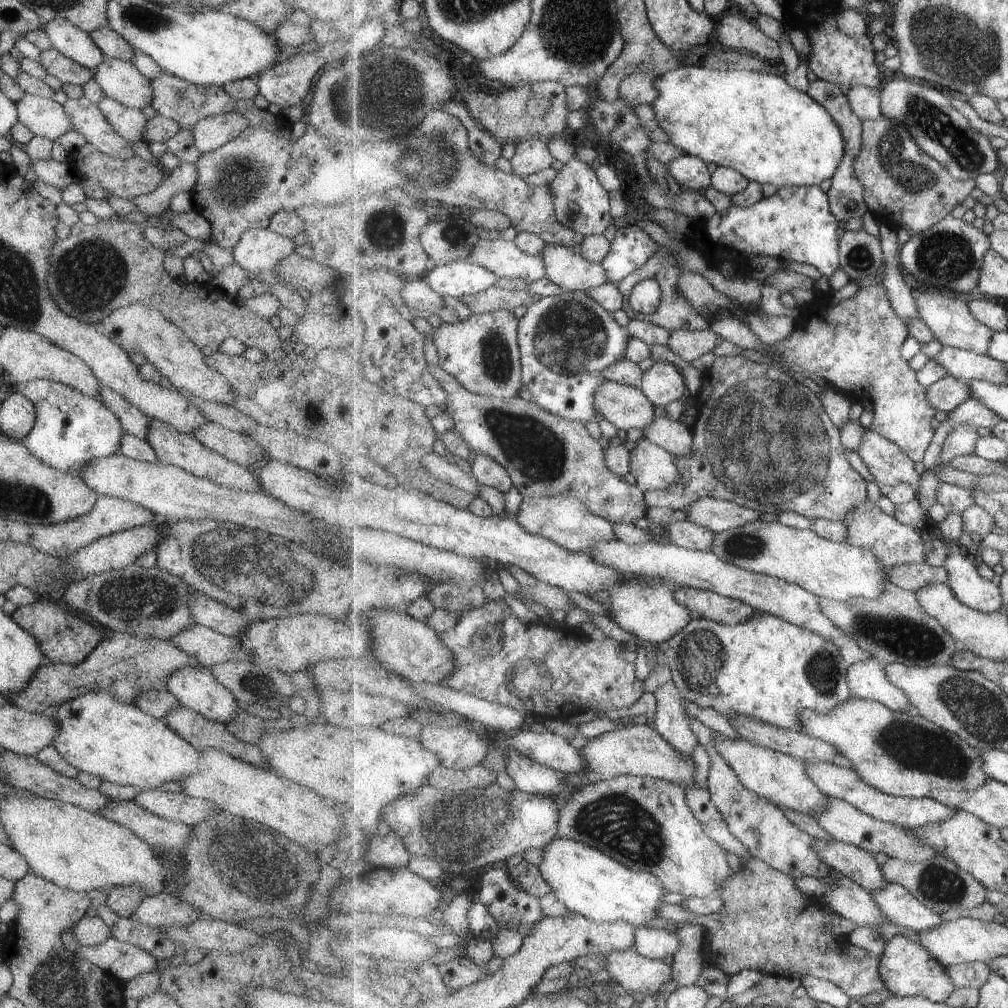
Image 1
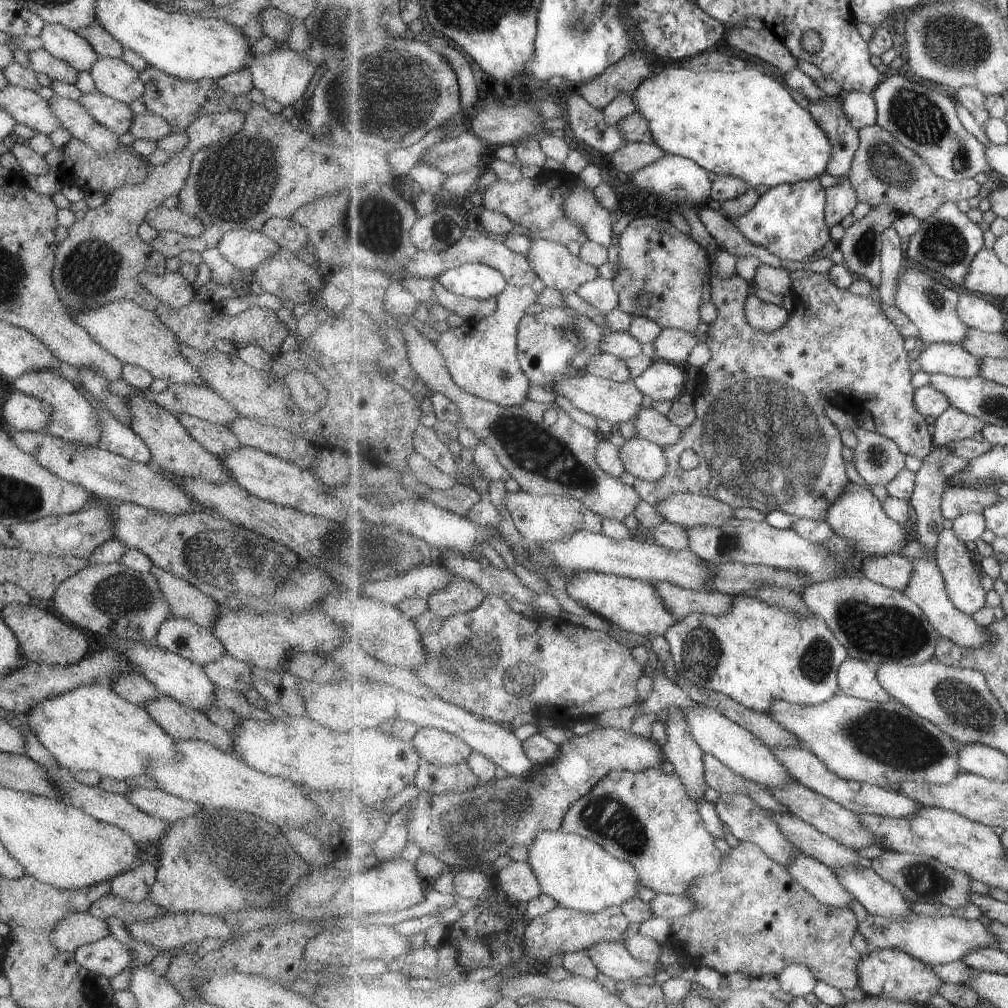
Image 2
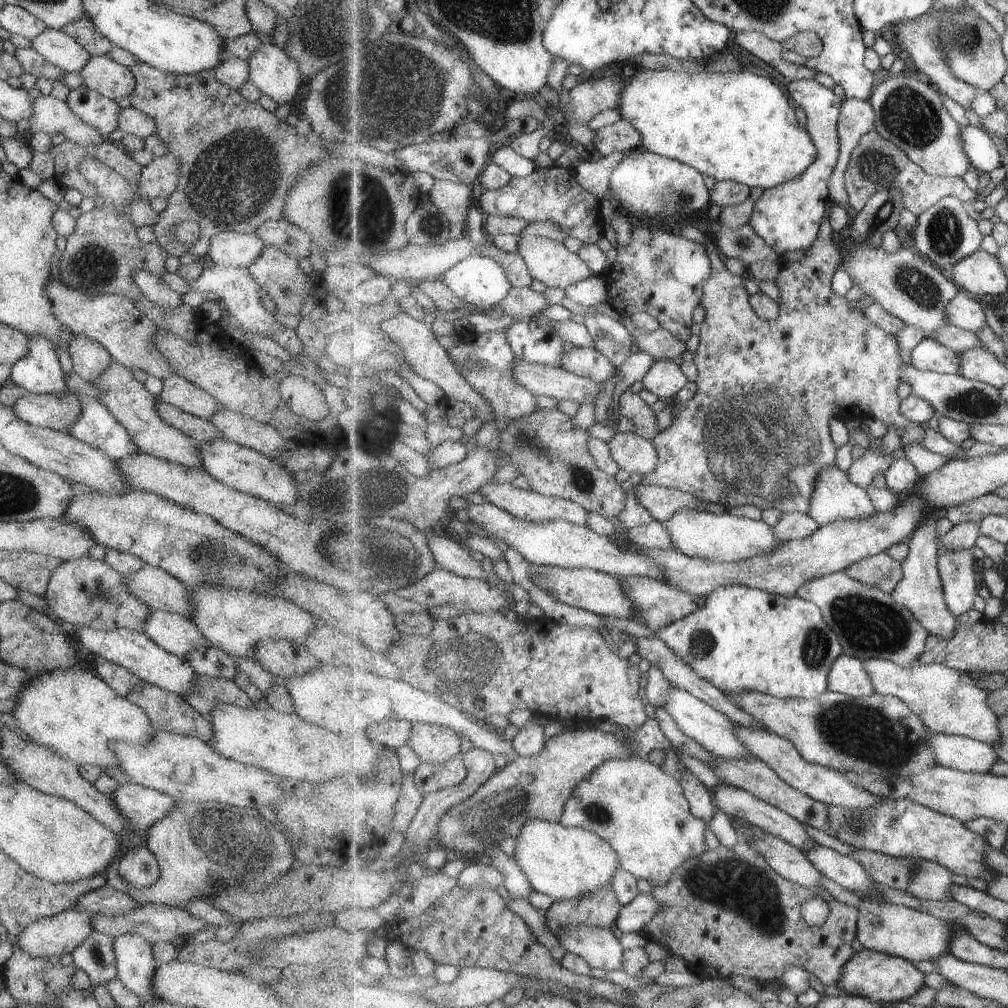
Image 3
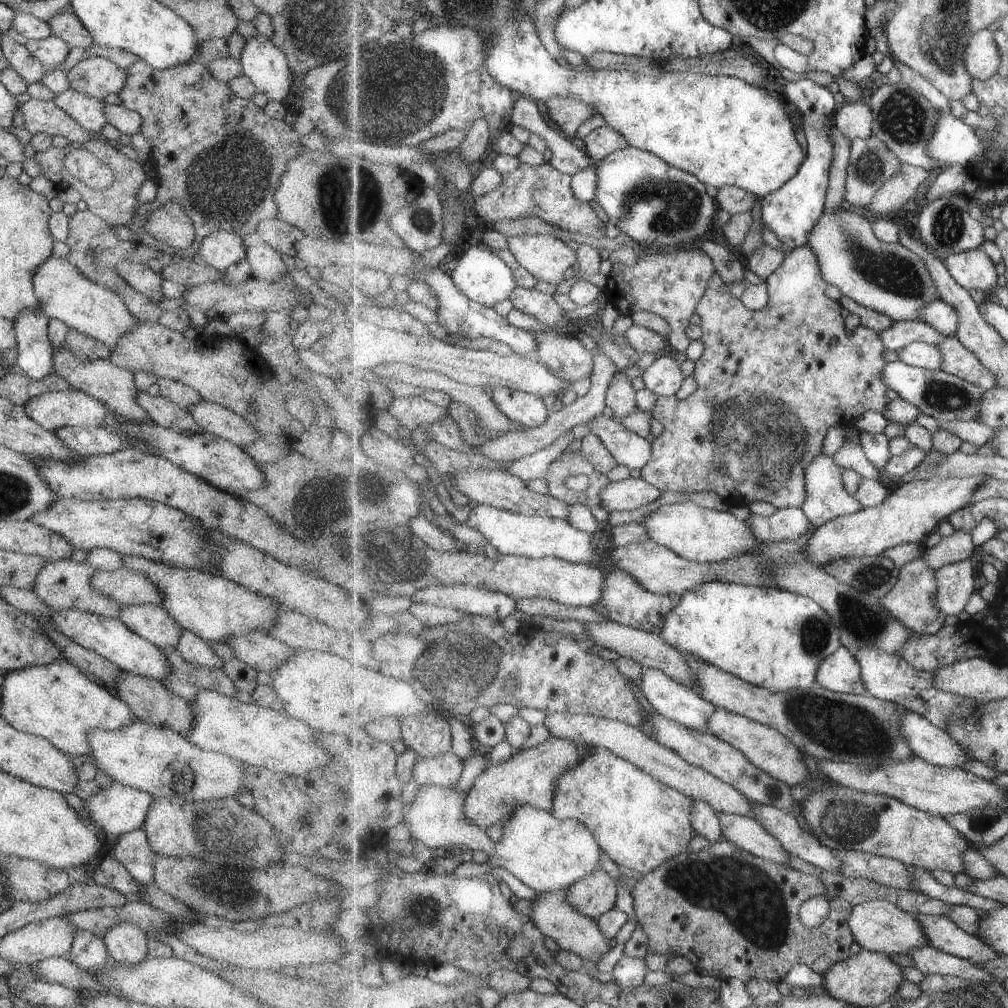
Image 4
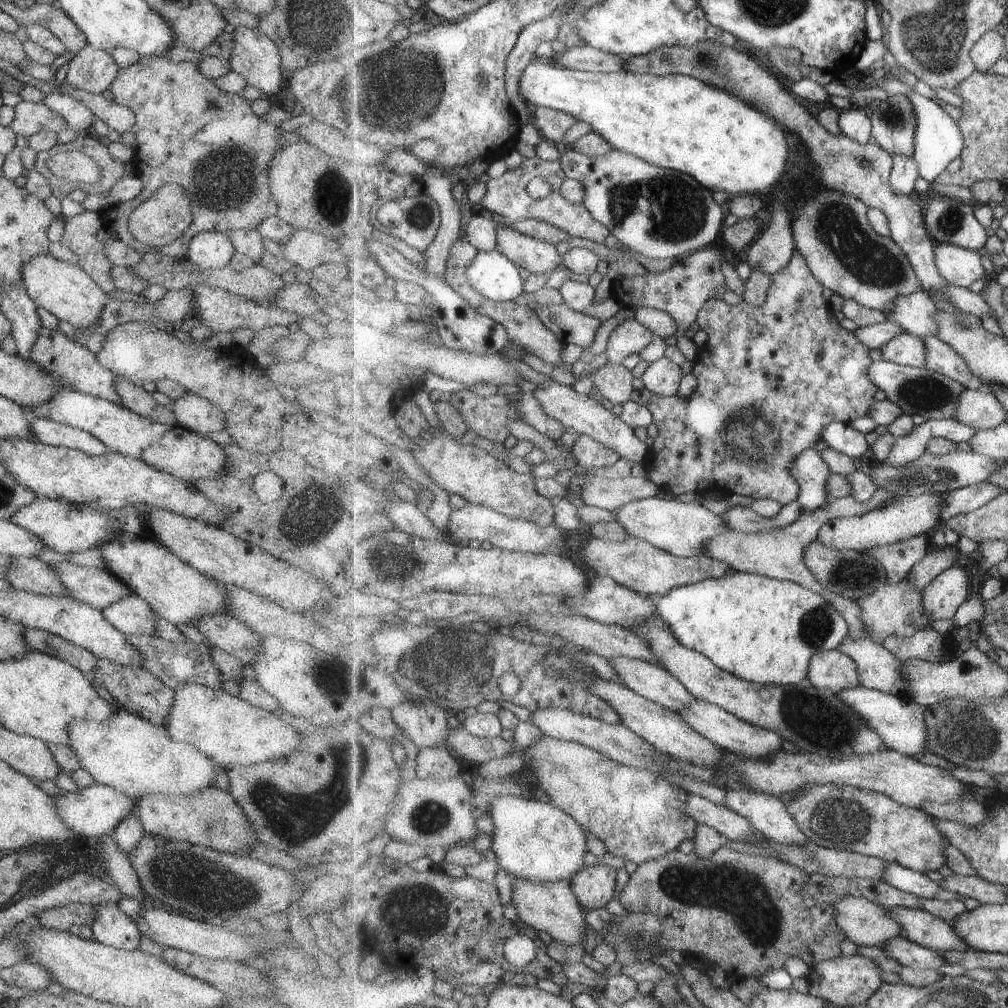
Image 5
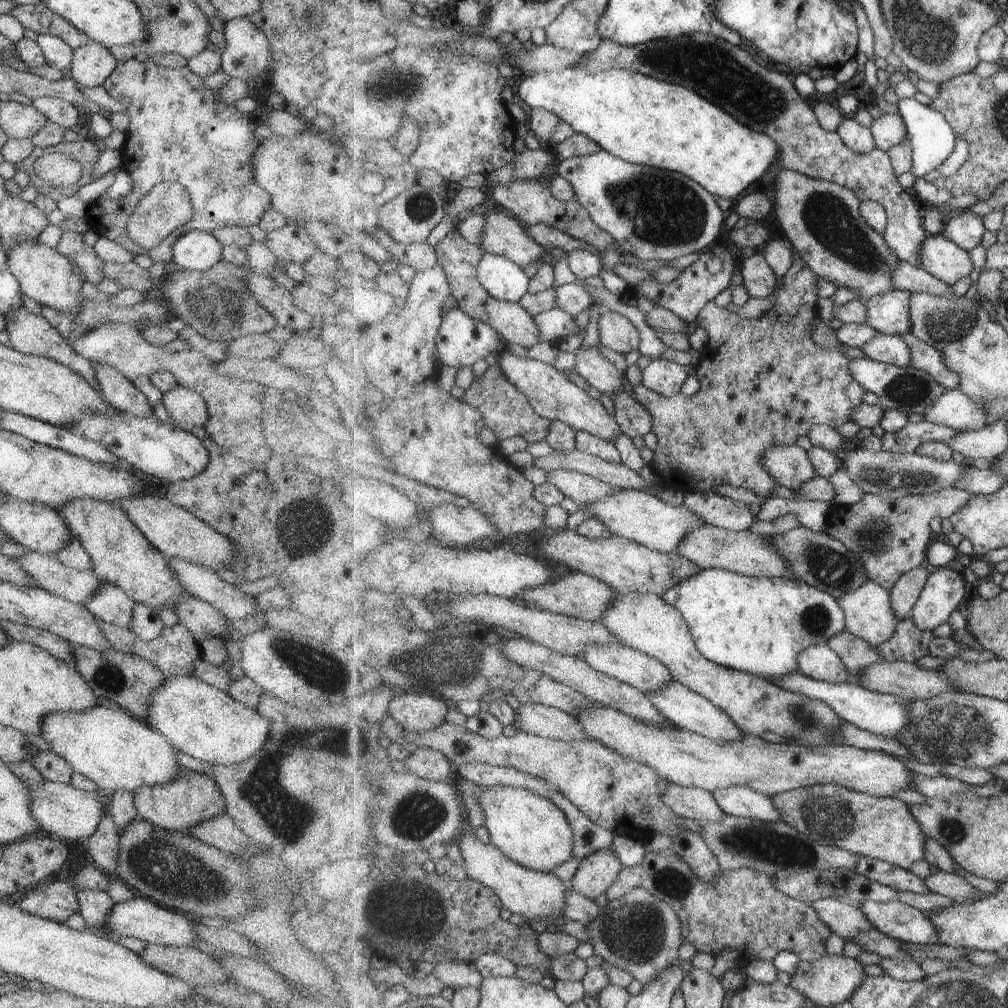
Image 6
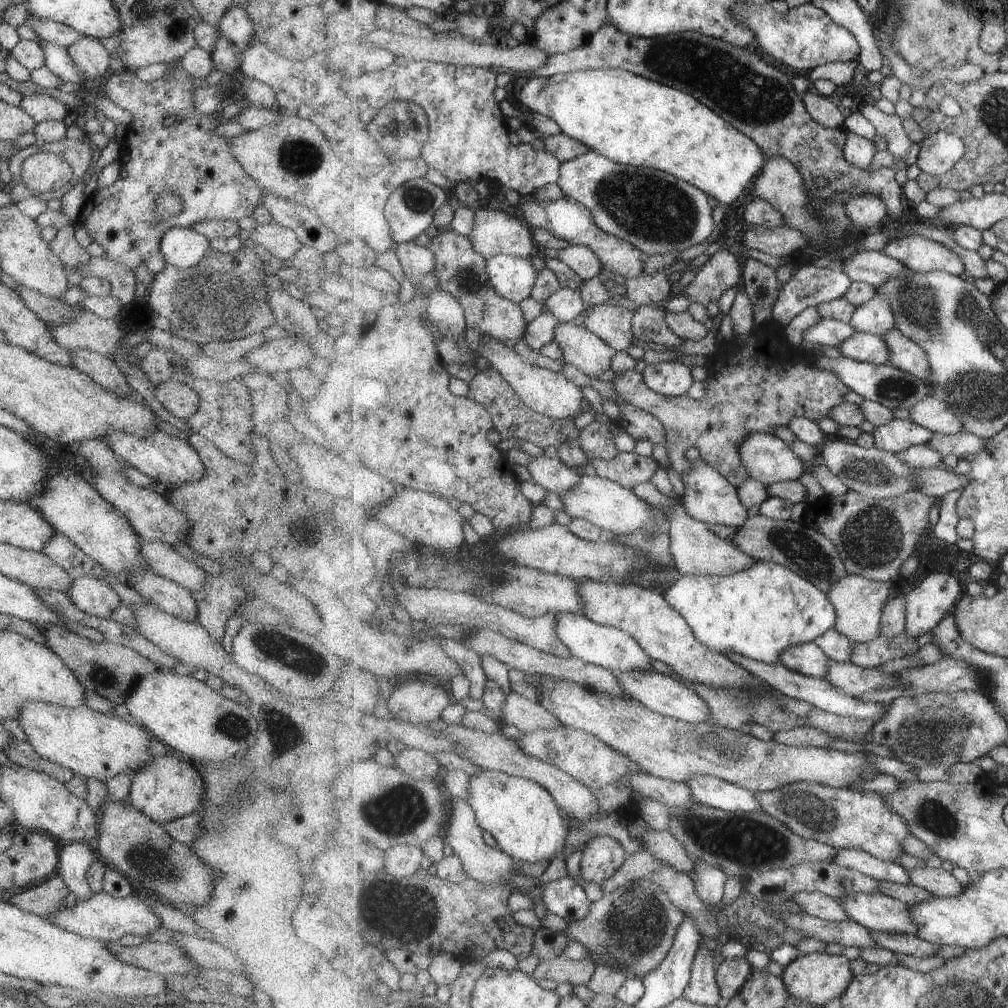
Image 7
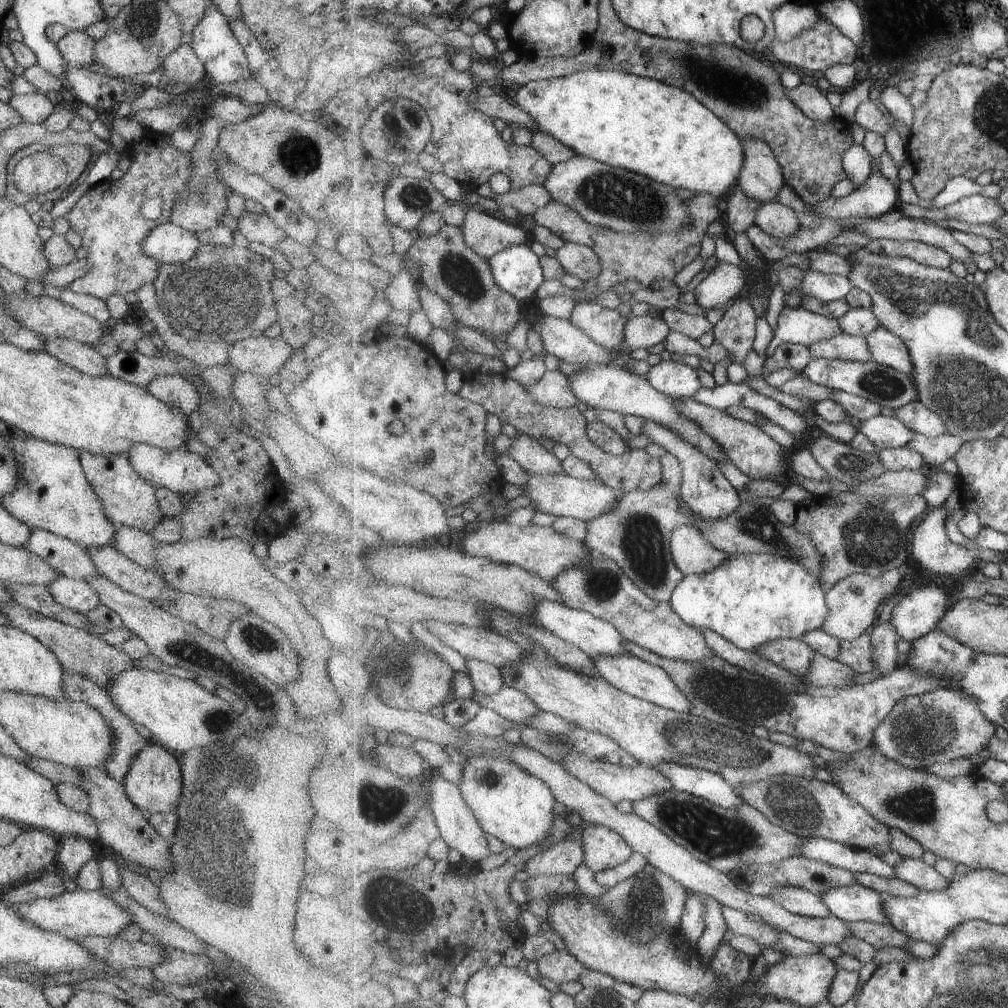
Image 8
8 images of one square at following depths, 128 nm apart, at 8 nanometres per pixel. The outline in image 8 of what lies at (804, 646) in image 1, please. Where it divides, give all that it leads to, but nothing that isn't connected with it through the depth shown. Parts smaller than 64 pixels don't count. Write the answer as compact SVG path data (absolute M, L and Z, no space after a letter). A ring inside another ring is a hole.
M773 553L731 555L713 572L687 575L672 594L670 603L692 627L714 630L739 648L753 652L772 640L800 639L809 631L821 629L831 612L820 577L798 560Z

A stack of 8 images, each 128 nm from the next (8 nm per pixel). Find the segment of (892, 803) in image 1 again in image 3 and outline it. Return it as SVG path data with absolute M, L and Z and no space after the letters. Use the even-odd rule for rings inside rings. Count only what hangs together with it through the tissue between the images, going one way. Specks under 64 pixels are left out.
M739 724L735 725L734 728L740 741L748 746L748 749L755 755L755 758L764 760L772 769L775 769L775 772L787 784L819 802L826 803L827 805L843 805L847 808L856 809L872 807L885 799L854 785L843 771L827 768L822 764L808 761L792 740L783 738L774 731L770 731L767 728L764 729L763 727L755 728Z

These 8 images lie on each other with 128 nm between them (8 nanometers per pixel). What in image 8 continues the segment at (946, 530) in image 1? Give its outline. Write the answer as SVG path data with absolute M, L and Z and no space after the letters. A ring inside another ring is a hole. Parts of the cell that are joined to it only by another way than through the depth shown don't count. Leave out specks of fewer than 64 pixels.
M925 586L904 596L892 610L892 625L901 639L910 643L927 636L938 626L947 610L943 587Z

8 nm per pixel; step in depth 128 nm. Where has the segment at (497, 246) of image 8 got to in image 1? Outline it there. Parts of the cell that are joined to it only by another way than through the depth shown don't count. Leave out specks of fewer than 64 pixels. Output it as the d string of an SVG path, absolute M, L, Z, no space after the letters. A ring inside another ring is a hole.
M549 243L542 250L541 256L545 261L546 277L563 290L587 292L589 289L592 290L596 286L611 281L602 263L589 262L582 254L575 254L571 247Z

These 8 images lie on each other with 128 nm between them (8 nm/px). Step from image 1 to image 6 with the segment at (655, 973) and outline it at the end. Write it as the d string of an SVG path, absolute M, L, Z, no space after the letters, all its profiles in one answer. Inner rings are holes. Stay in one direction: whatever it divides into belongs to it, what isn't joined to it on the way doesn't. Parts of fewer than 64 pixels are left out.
M469 823L465 826L465 832L460 835L460 844L463 858L466 862L468 876L492 888L502 898L505 908L511 912L519 913L529 922L532 918L551 918L556 922L555 916L562 914L566 905L566 892L569 883L564 883L548 872L531 870L516 860L509 858L500 848L493 843L484 843L476 835L476 829Z

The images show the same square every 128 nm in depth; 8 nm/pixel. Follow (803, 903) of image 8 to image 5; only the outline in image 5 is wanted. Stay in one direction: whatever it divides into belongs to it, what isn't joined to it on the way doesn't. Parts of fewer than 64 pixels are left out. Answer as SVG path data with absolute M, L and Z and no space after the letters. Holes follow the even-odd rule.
M845 897L834 905L836 921L847 938L857 946L884 946L896 936L904 936L904 926L890 916L883 905L861 897Z

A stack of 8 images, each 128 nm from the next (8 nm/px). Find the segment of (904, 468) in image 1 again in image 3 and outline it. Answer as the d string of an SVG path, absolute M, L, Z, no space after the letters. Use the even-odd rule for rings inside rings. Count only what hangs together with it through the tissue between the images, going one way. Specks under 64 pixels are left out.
M895 427L887 430L881 440L882 446L877 451L869 446L859 460L852 461L846 472L850 479L862 489L868 489L877 474L886 474L890 466L897 460L893 458L893 453L902 448L902 438Z

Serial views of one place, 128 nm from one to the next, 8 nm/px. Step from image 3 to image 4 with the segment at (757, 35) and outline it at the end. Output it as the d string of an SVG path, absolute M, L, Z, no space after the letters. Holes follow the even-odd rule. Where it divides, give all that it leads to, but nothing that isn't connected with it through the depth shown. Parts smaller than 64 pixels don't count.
M757 37L747 38L745 40L748 44L761 54L764 60L768 61L770 64L773 64L777 70L781 70L782 76L787 81L798 81L801 79L811 79L814 83L820 84L827 88L831 83L835 82L834 76L829 73L824 73L821 71L809 71L808 73L794 73L786 70L777 62L777 58L775 58L775 48L781 44L781 42L785 42L785 40L779 39L760 39Z

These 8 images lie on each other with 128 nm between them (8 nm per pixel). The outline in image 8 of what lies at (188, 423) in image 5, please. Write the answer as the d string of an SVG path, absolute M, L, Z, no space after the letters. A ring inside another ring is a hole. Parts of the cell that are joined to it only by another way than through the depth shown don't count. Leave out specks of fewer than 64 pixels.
M159 375L146 389L159 401L180 410L184 416L198 408L200 396L196 388L179 375Z

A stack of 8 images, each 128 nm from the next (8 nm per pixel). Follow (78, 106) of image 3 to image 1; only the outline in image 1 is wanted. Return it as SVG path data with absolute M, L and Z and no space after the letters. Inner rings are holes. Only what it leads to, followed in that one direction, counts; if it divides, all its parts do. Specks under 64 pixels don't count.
M103 97L96 104L101 114L118 135L126 141L142 141L142 130L146 119L139 109L123 106L109 97Z

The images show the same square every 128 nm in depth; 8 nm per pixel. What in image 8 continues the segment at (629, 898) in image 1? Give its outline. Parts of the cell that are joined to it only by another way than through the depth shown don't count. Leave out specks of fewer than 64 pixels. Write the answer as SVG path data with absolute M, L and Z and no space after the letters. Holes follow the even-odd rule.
M475 755L469 759L460 789L483 830L504 840L508 846L527 849L549 837L556 816L556 793L541 777L531 774L509 756Z

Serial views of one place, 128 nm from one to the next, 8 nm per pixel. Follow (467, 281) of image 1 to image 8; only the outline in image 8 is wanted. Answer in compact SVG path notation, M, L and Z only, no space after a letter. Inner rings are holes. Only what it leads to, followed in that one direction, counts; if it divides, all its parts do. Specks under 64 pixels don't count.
M525 243L498 252L489 261L501 288L520 302L535 299L535 293L546 281L541 258Z

